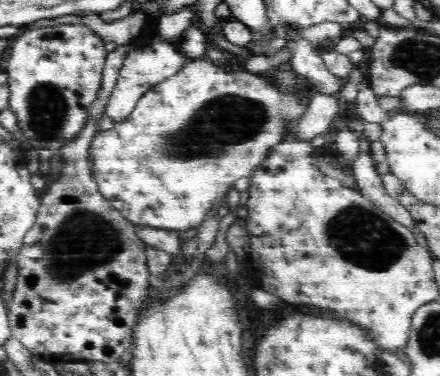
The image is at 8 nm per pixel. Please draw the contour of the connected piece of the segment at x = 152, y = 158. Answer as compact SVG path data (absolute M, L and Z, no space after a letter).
M206 57L187 60L182 64L182 68L164 80L156 82L150 86L136 102L134 110L130 112L128 118L122 122L112 123L113 128L107 131L99 130L93 136L91 148L89 149L92 160L93 175L98 183L100 192L110 201L110 204L122 213L124 217L135 226L140 228L154 228L155 230L168 230L178 234L196 228L204 223L206 214L214 210L214 201L218 198L223 199L227 192L233 188L233 183L238 178L247 176L265 160L269 151L277 144L280 144L290 132L302 115L308 110L312 98L313 90L286 90L276 86L273 82L268 82L262 75L254 74L247 70L226 71L214 65L212 60Z

